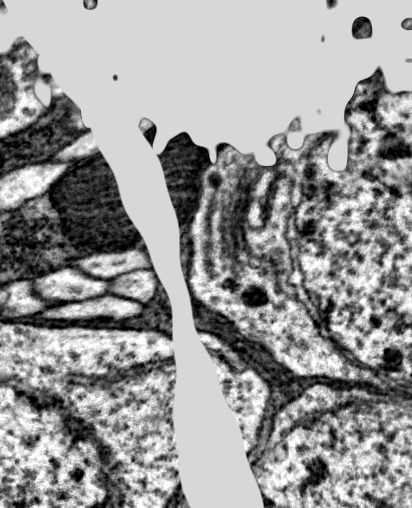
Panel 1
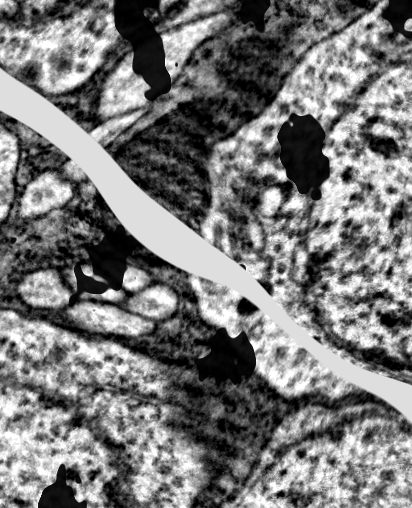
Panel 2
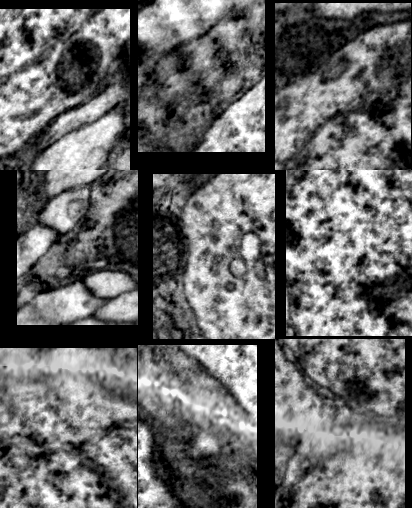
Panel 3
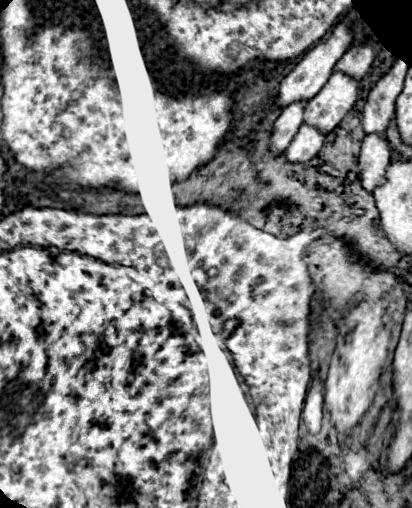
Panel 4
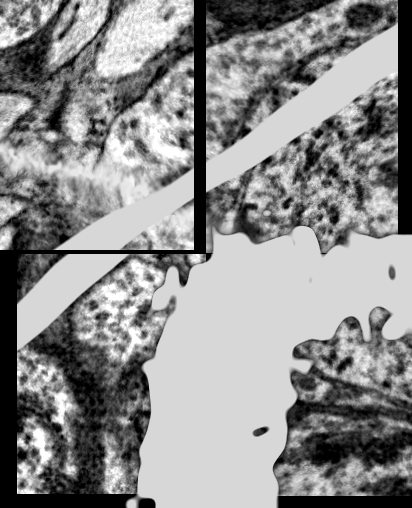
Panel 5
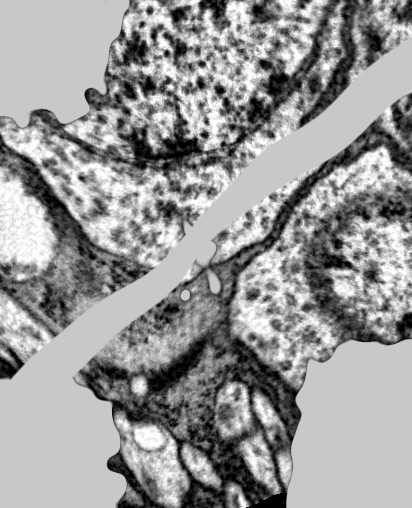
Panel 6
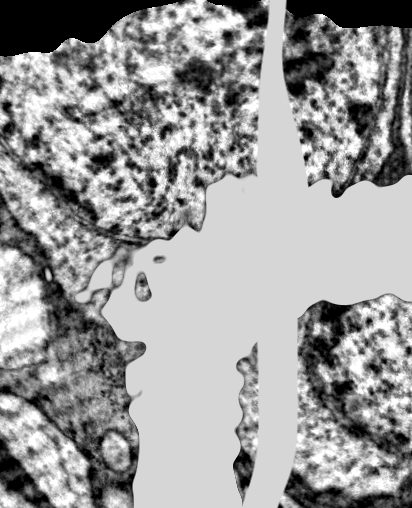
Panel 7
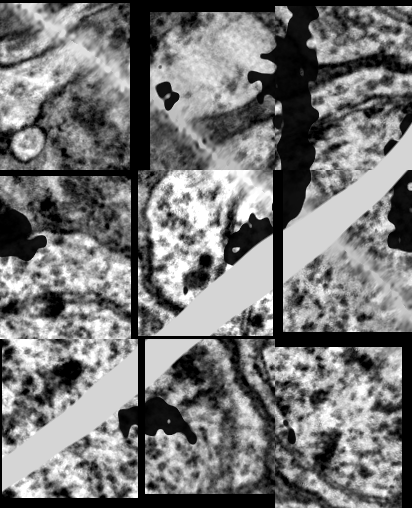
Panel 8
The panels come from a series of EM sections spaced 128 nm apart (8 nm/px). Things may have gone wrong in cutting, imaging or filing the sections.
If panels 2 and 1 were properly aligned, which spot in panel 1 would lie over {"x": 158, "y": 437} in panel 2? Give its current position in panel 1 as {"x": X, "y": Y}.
{"x": 122, "y": 434}

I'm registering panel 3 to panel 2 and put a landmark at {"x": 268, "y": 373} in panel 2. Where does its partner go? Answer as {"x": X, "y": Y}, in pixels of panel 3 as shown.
{"x": 251, "y": 403}

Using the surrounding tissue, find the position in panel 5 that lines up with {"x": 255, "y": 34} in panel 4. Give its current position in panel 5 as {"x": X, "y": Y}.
{"x": 47, "y": 356}

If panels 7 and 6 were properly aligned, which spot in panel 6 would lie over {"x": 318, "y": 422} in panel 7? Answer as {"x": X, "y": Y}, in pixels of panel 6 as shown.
{"x": 299, "y": 342}

